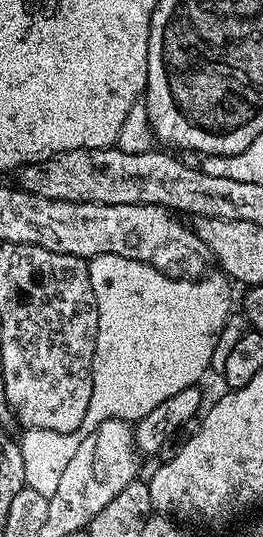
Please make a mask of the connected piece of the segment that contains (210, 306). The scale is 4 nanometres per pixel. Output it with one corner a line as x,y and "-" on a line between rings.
100,255
91,259
88,271
91,273
90,284
98,304
98,336
92,361
92,395
86,416
79,430
69,434
25,429
24,435
18,438
25,487
42,492
42,496
47,498
51,498
54,488
58,488
58,476
62,476
74,452
78,452
82,435
94,432
98,424
111,418
122,418
129,424
135,424
154,412
162,400
178,396
178,392
197,385
201,381
199,378
209,373
214,346
218,344
219,333
233,309
232,294
228,291
229,279
220,272
215,272
209,278
200,276
195,280
185,276
169,276
146,262
118,255

